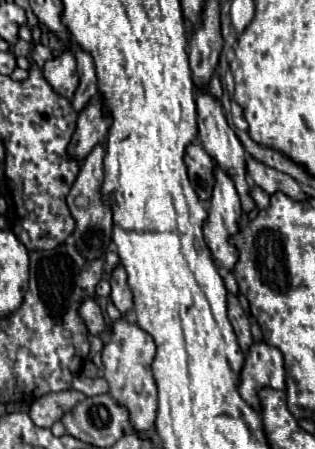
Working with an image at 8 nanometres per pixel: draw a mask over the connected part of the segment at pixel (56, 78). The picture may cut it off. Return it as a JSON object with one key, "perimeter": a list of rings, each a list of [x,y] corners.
{"perimeter":[[[66,50],[64,54],[60,54],[54,60],[48,60],[44,64],[44,78],[46,82],[60,92],[60,96],[64,94],[66,98],[72,98],[76,88],[78,88],[78,74],[76,74],[76,60],[74,54],[70,50]]]}

